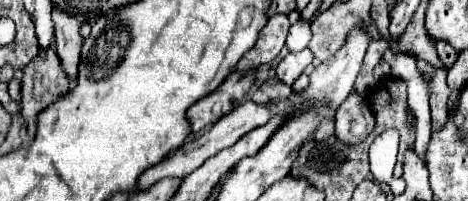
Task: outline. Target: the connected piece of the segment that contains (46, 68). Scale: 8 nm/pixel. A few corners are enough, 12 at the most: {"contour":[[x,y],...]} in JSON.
{"contour":[[54,48],[22,66],[22,116],[36,116],[70,88]]}

